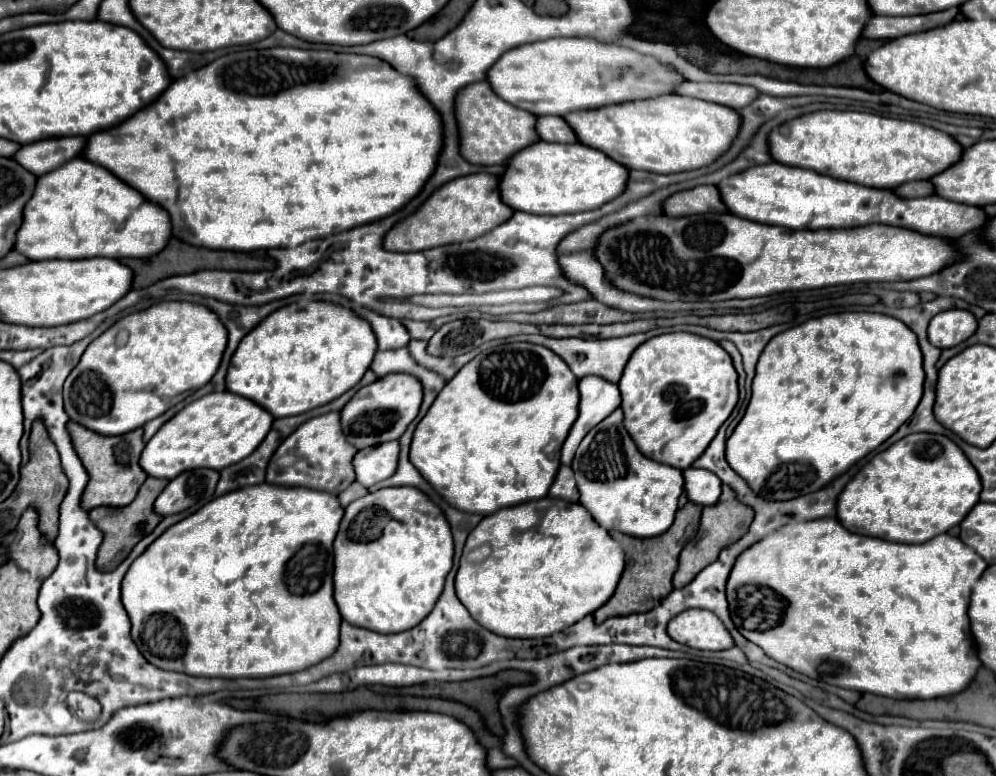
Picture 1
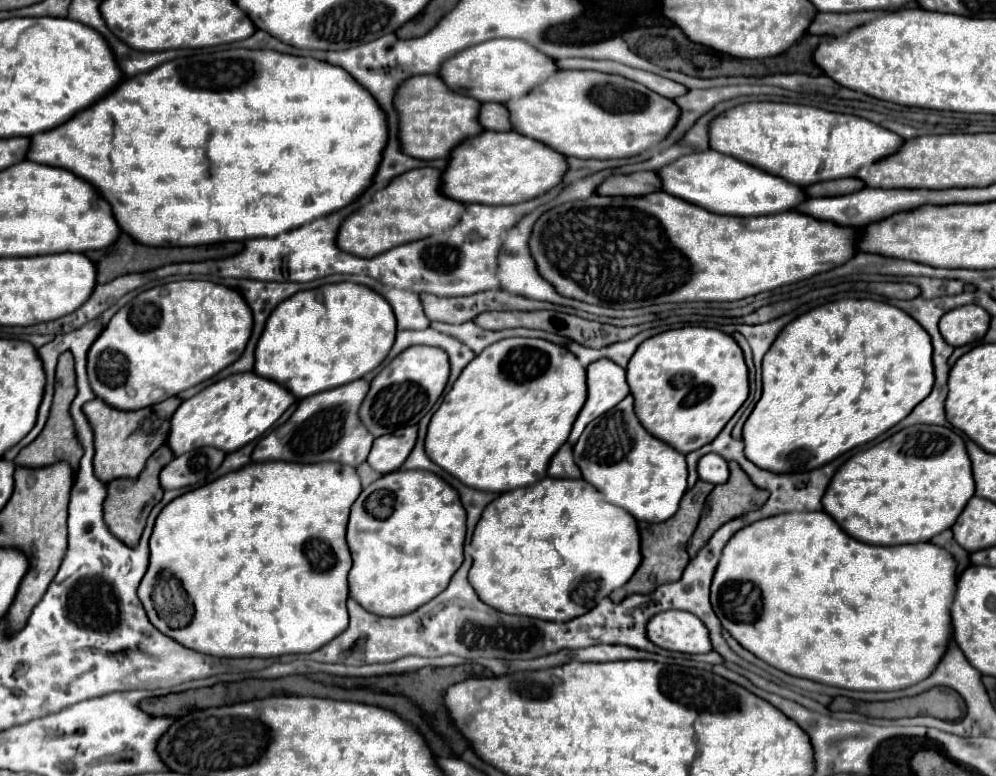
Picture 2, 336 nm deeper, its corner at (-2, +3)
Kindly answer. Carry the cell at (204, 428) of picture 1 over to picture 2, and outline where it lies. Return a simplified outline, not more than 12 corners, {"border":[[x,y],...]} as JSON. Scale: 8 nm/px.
{"border":[[257,373],[221,379],[171,419],[175,455],[237,451],[295,403]]}

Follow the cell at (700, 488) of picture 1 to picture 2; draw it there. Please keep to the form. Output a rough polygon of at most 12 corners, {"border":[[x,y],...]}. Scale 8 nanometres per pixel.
{"border":[[717,453],[701,457],[699,479],[725,483],[727,461]]}

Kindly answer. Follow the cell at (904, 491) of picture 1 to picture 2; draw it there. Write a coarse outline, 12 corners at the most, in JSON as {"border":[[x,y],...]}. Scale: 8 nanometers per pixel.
{"border":[[913,425],[853,455],[823,511],[921,543],[973,493],[965,441]]}

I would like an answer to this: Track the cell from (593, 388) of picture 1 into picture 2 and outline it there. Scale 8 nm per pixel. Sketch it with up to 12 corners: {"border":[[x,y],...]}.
{"border":[[609,359],[587,367],[587,403],[569,443],[629,395],[625,369]]}

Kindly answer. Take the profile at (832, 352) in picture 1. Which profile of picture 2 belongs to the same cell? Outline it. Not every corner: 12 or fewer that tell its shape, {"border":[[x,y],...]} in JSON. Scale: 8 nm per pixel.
{"border":[[841,299],[763,357],[745,455],[817,469],[933,389],[931,337]]}

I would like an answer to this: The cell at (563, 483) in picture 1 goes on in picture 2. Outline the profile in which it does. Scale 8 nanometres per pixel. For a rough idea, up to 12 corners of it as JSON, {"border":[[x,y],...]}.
{"border":[[565,443],[549,465],[549,477],[581,477],[573,445]]}

